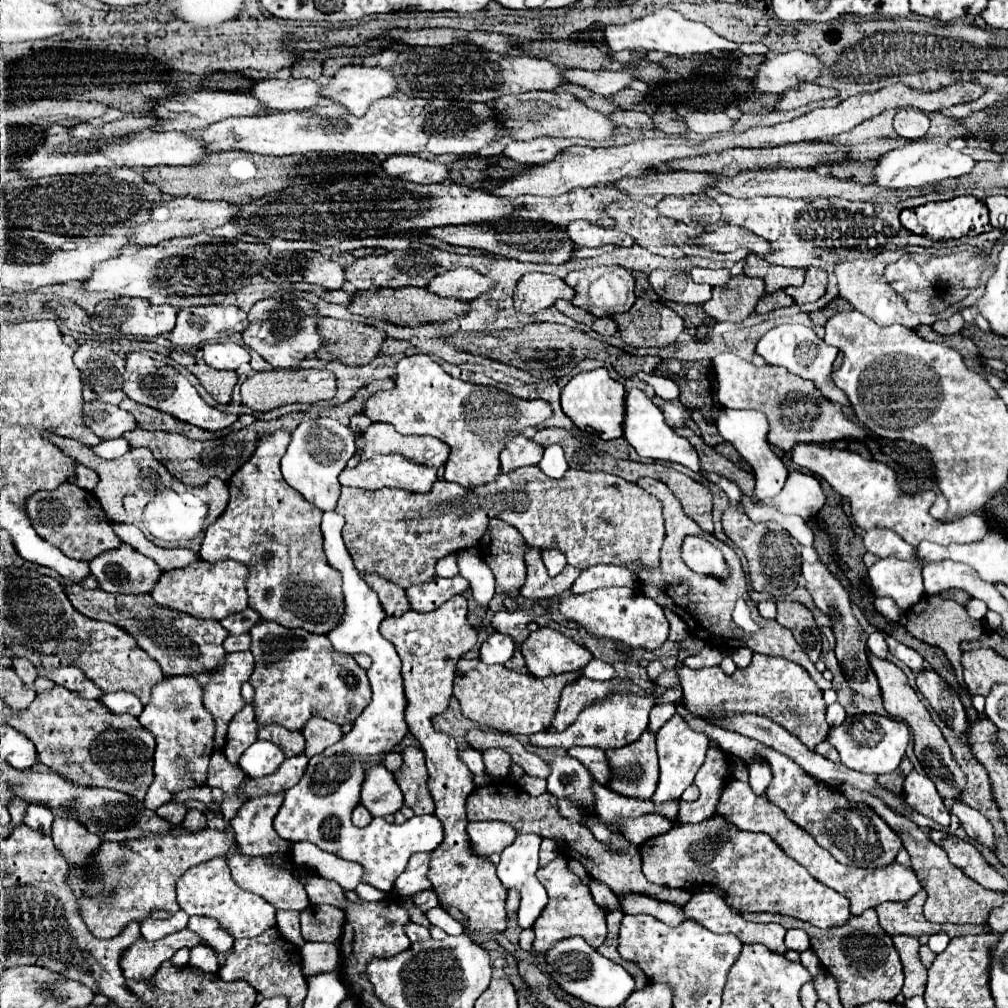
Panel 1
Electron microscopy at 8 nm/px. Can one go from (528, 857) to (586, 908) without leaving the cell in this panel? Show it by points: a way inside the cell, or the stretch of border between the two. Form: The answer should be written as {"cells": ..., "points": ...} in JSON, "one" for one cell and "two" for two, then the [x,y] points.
{"cells":"two","points":[[533,929],[542,911],[544,911],[544,907],[548,904],[546,888],[540,883],[537,876],[539,869]]}

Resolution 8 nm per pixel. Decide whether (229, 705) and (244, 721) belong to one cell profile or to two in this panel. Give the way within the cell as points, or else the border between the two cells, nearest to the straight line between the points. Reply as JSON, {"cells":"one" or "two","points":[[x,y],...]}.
{"cells":"two","points":[[222,750],[226,744],[230,723],[244,706],[241,688],[245,682],[248,682]]}

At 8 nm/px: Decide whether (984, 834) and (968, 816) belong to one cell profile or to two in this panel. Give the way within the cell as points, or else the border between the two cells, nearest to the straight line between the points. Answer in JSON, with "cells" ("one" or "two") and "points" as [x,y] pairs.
{"cells":"one","points":[[977,826]]}

